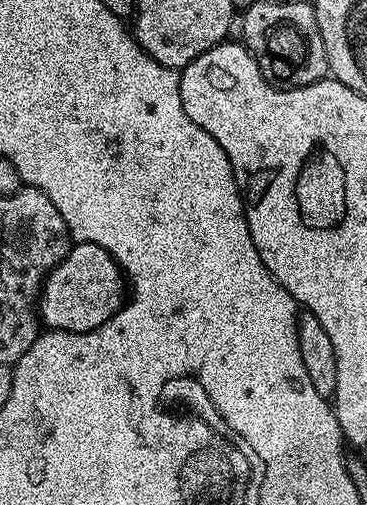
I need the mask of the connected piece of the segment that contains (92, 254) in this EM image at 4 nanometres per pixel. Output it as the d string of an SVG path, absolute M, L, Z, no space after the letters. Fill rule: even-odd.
M75 242L64 261L46 274L38 297L38 314L47 328L84 333L104 325L124 306L122 268L100 245Z

